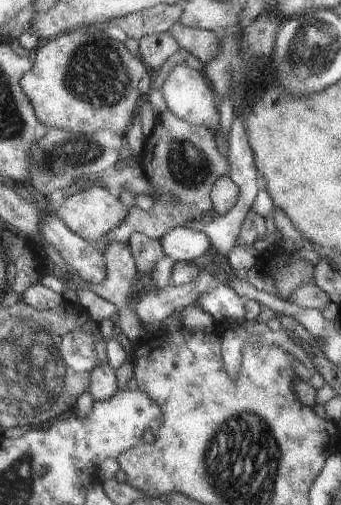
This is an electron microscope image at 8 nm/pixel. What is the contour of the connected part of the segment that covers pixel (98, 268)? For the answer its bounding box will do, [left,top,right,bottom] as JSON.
[37,212,106,285]

